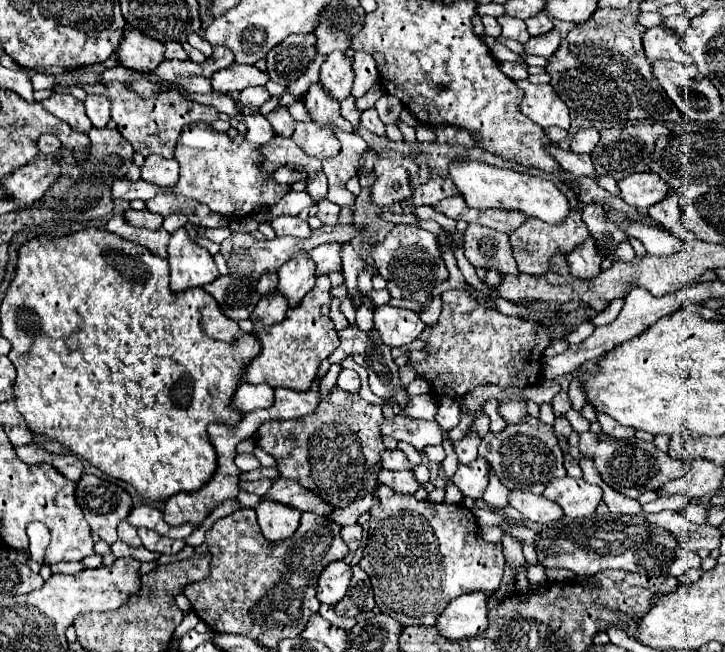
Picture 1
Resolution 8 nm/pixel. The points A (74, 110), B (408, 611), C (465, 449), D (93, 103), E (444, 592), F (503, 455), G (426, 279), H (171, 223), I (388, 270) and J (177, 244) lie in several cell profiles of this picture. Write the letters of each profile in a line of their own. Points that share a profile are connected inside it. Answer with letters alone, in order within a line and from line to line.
A
B E
C
D
F
G I
H
J

